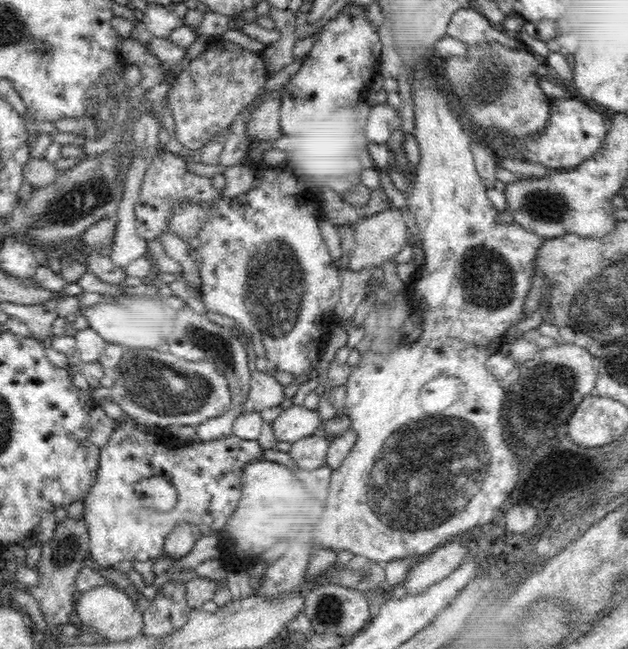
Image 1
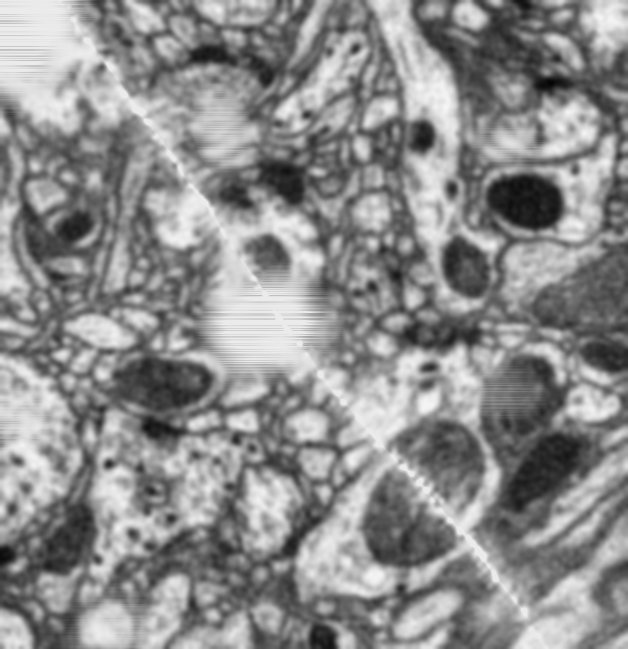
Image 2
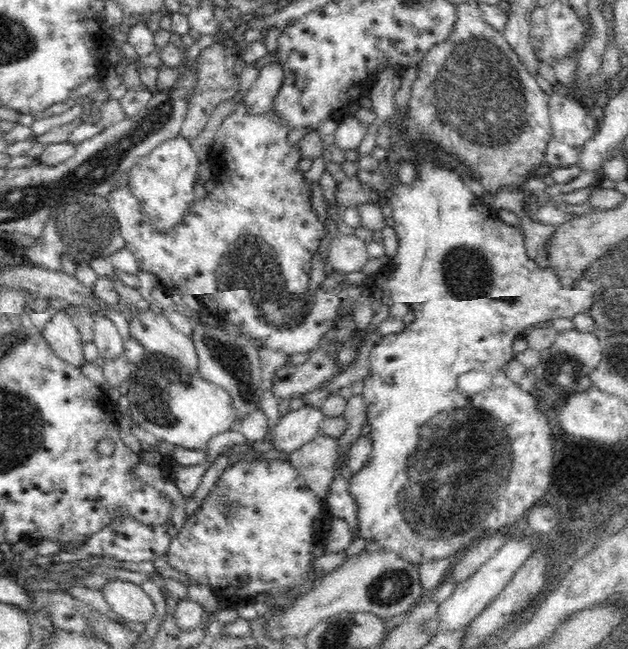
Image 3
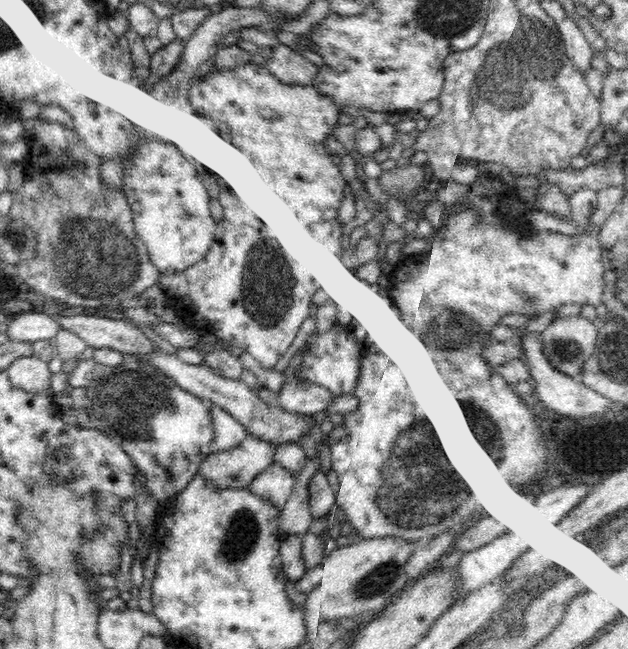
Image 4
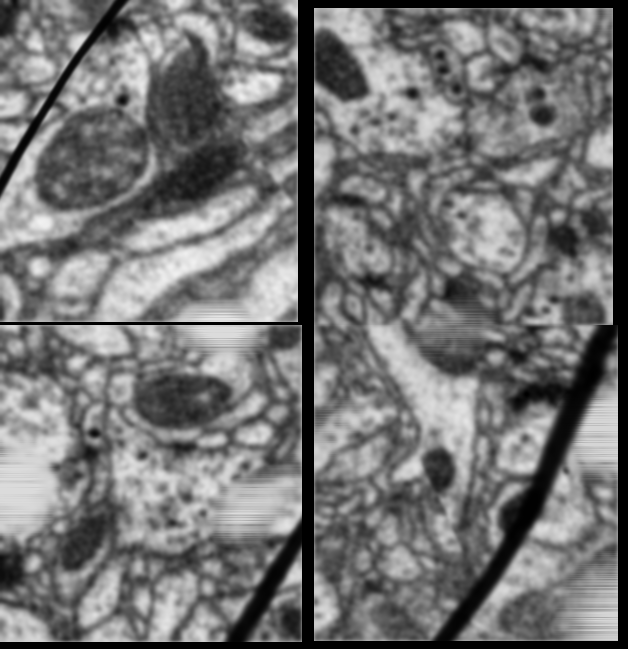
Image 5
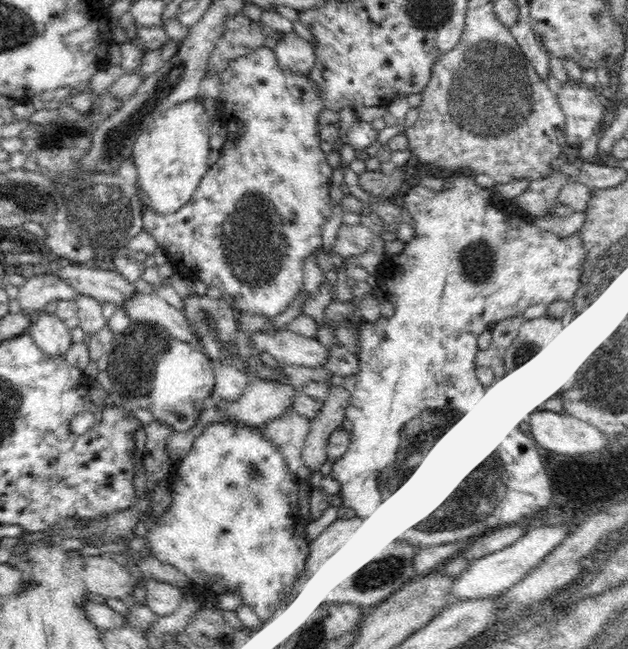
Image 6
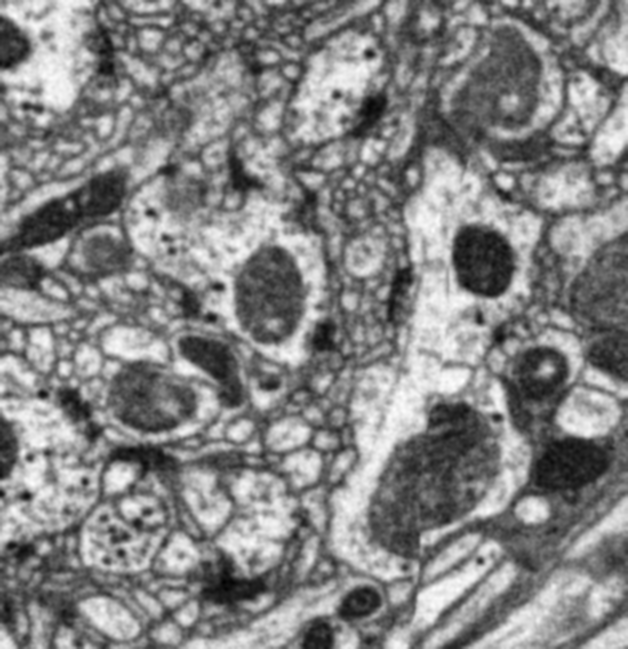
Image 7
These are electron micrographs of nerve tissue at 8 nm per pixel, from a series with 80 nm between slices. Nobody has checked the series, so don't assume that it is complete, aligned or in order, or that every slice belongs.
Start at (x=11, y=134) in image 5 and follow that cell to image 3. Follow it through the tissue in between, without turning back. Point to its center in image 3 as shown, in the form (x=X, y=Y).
(x=318, y=460)

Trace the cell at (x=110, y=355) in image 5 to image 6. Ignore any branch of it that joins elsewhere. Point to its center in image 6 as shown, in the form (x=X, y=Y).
(x=140, y=307)

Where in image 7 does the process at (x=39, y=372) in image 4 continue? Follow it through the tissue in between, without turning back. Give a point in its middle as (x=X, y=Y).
(x=42, y=355)

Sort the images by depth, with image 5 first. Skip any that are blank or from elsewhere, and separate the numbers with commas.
5, 2, 1, 7, 3, 6, 4

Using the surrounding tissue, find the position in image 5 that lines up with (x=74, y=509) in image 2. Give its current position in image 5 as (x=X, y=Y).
(x=85, y=522)

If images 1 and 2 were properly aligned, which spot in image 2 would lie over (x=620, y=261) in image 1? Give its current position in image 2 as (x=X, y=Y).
(x=595, y=262)

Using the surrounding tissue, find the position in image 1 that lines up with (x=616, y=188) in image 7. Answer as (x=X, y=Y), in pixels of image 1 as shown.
(x=615, y=211)

